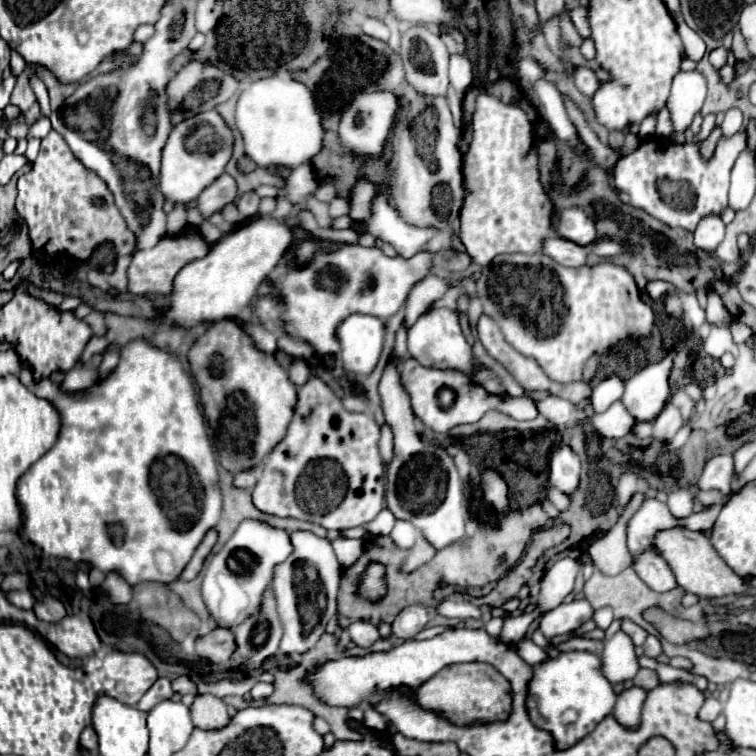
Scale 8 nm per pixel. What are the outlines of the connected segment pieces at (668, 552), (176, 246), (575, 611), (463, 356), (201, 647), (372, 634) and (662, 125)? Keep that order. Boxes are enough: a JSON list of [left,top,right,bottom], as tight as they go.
[[654,528,748,598],[128,232,208,294],[540,600,594,640],[408,308,480,376],[194,628,236,664],[348,622,378,648],[655,108,672,138]]

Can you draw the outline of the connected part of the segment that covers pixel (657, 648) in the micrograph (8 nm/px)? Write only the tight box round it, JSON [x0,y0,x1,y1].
[644,636,662,658]

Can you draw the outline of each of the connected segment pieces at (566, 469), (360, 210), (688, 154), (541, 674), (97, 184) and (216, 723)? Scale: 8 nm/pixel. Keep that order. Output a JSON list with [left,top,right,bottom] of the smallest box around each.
[[550,446,580,494],[348,180,376,222],[614,130,746,232],[528,652,616,750],[16,130,136,264],[192,694,230,730]]

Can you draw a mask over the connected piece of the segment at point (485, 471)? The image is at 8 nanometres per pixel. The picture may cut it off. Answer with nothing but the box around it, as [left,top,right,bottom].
[480,468,510,512]

